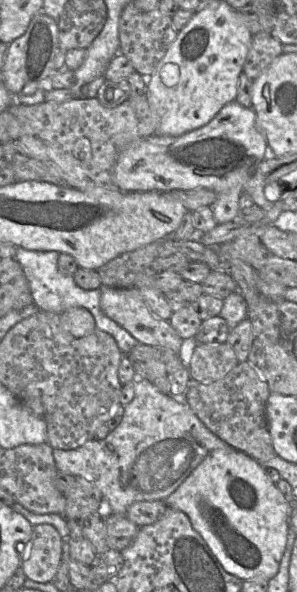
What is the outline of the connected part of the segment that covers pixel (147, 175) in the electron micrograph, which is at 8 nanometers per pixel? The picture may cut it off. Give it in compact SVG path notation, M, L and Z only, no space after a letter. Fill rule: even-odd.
M235 101L225 105L205 126L172 137L153 135L136 141L122 150L113 168L113 182L122 192L168 192L173 190L209 189L217 194L211 206L217 224L233 221L238 216L238 202L245 184L259 164L266 159L267 142L260 131L253 108L244 108Z

